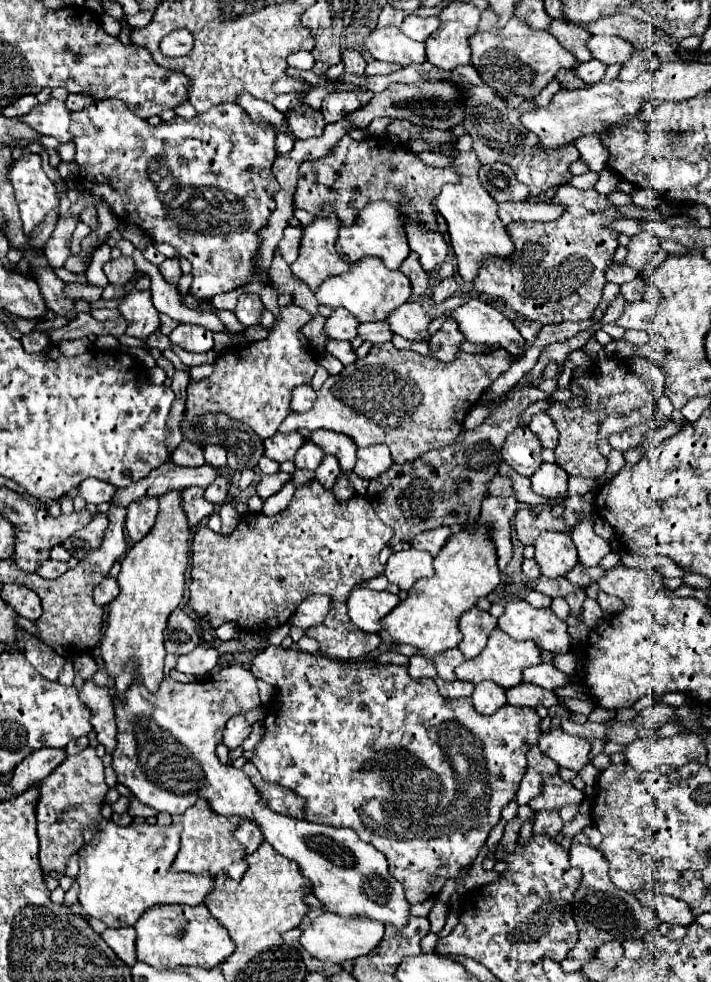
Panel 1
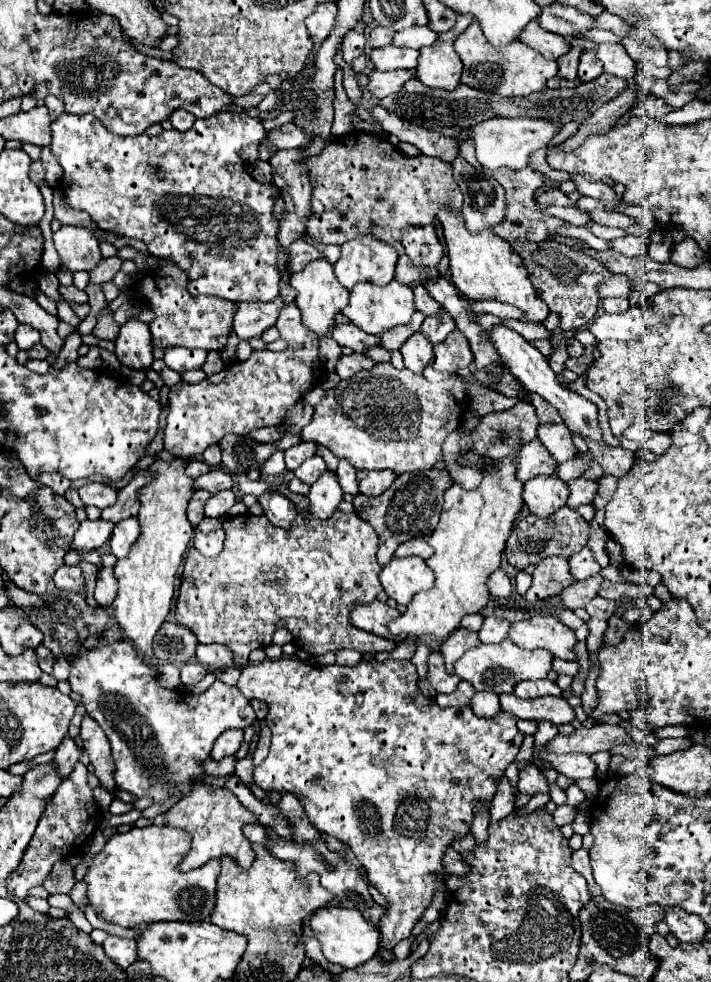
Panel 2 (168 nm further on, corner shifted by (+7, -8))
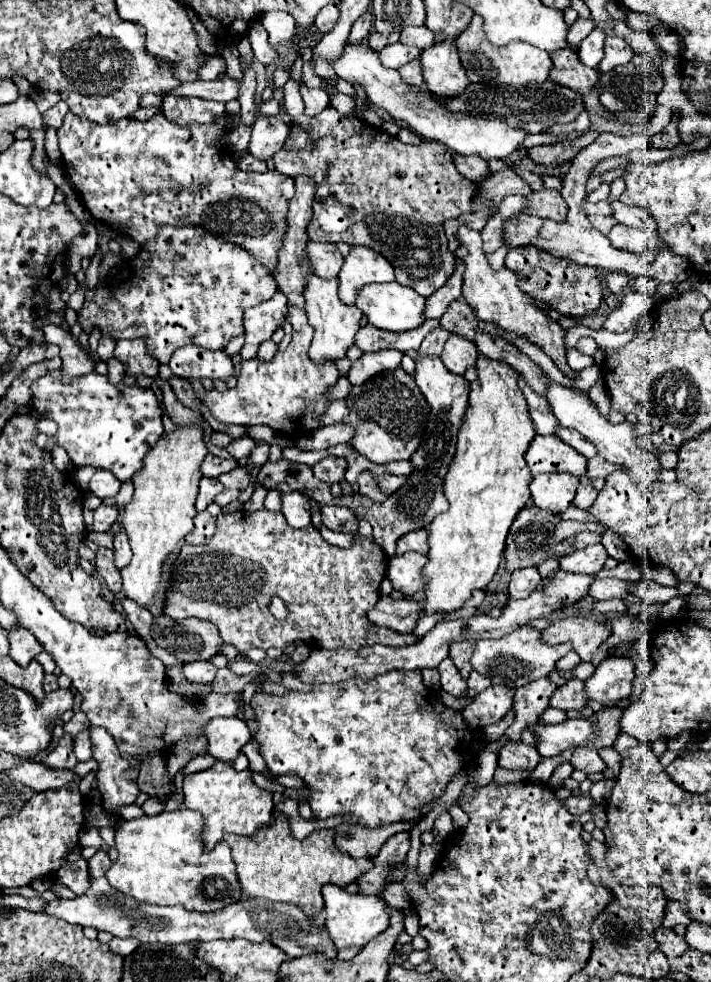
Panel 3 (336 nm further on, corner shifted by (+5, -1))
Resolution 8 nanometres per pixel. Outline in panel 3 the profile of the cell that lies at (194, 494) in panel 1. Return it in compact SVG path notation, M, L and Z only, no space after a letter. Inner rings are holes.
M203 477L201 483L199 483L199 495L197 495L197 511L203 511L213 499L217 493L221 493L225 487L219 483L219 479L209 479L209 477Z

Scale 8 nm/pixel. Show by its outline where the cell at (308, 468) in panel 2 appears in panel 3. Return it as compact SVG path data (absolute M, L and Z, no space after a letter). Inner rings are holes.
M325 457L317 465L313 465L313 473L317 479L325 483L341 483L345 481L347 459L345 457Z

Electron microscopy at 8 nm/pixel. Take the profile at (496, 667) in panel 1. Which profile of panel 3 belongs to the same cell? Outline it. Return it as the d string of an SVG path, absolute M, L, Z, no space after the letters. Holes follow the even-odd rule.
M519 627L513 633L499 639L479 639L471 657L471 665L477 673L491 679L491 683L501 683L509 687L523 687L539 677L547 677L555 663L569 653L571 645L547 645L539 639L541 631L535 627Z

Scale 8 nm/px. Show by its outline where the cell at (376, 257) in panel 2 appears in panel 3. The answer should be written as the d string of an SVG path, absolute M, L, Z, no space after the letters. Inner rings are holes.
M353 247L339 273L339 299L355 305L357 293L369 283L391 283L395 273L391 263L369 247Z

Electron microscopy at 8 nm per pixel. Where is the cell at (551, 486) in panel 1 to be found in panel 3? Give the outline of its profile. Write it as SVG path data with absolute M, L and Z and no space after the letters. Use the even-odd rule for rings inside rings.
M543 473L531 481L531 497L537 507L563 513L577 491L579 479L567 473Z

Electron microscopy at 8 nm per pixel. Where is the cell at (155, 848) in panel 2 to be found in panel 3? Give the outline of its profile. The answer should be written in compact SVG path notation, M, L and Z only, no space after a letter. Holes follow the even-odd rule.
M191 809L163 811L155 817L123 821L115 835L119 857L111 863L105 877L109 883L153 905L183 905L189 911L219 911L241 899L235 863L227 843L219 843L211 853L203 851L203 815Z

